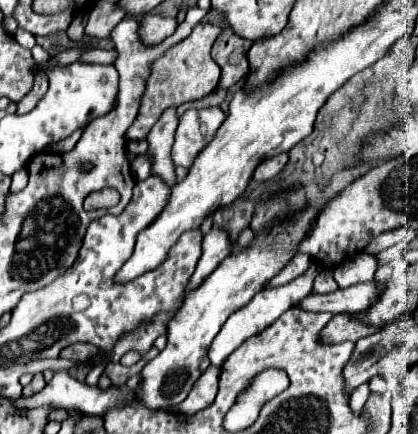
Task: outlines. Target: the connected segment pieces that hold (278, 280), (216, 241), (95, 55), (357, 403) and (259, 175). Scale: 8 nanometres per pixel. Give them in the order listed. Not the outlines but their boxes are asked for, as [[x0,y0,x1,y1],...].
[[265,253,311,288],[188,228,234,290],[78,48,116,64],[349,383,369,413],[252,154,288,182]]

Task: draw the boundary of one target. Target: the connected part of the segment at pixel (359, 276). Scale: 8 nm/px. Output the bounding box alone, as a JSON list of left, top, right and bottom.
[334,252,378,290]

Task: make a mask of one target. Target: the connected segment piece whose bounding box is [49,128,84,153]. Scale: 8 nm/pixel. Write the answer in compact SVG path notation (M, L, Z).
M81 128L72 133L70 136L66 137L65 139L62 139L58 142L53 142L49 145L50 148L52 148L52 150L57 153L66 153L71 151L80 139L83 130L84 128Z

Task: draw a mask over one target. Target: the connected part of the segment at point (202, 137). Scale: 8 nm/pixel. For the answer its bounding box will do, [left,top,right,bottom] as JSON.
[172,106,226,170]

